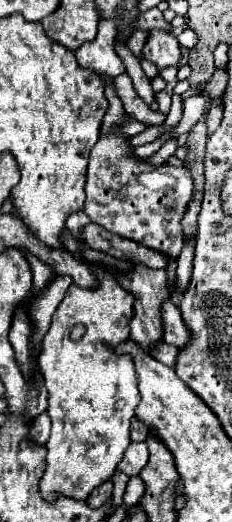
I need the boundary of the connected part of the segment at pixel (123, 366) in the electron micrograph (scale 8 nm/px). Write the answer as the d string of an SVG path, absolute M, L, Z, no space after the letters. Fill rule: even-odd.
M90 262L90 266L92 274L96 274L98 286L94 290L84 290L80 286L68 288L64 300L54 312L52 324L42 340L38 354L38 368L48 390L48 414L52 418L52 434L46 442L48 468L40 482L40 492L46 500L52 500L54 494L64 494L74 500L86 500L86 496L96 486L112 478L116 464L120 462L124 450L130 444L130 418L134 416L134 410L140 402L132 356L114 352L114 348L126 342L130 336L128 322L132 320L136 298L122 288L122 280L126 278L122 272L100 262ZM76 324L84 326L84 336L72 340L70 332Z

